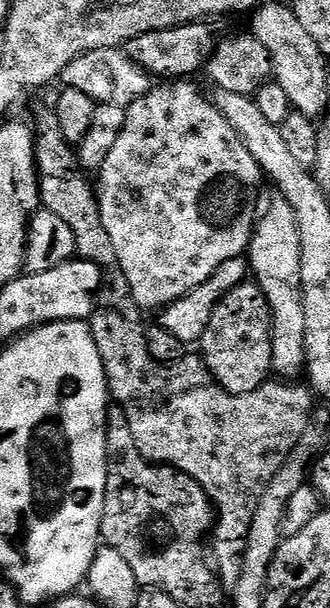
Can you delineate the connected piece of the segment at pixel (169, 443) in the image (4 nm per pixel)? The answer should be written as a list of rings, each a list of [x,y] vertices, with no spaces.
[[[51,106],[44,107],[37,113],[34,134],[36,172],[40,178],[40,201],[43,210],[54,213],[65,225],[70,225],[76,242],[76,255],[98,265],[104,278],[103,290],[96,301],[96,312],[90,320],[90,330],[94,345],[98,345],[98,353],[102,357],[111,398],[115,406],[126,413],[126,421],[130,421],[130,433],[134,433],[134,445],[138,453],[142,453],[142,457],[146,457],[150,463],[173,467],[175,471],[194,477],[194,481],[198,481],[198,485],[202,485],[206,494],[212,498],[216,516],[214,530],[210,535],[210,555],[219,578],[225,584],[235,585],[240,577],[240,567],[244,564],[250,527],[258,510],[258,503],[262,501],[262,493],[266,493],[266,485],[274,481],[274,473],[282,469],[298,441],[302,441],[309,427],[313,426],[313,392],[307,386],[296,387],[300,385],[293,385],[288,381],[269,381],[263,383],[254,393],[231,395],[226,389],[222,389],[222,385],[218,385],[199,354],[185,354],[181,363],[171,365],[154,361],[148,348],[145,312],[134,301],[134,293],[130,293],[130,281],[126,281],[126,273],[122,273],[118,253],[110,242],[107,229],[102,226],[102,213],[98,209],[93,180],[89,172],[81,167],[77,148],[70,141],[66,141],[66,136],[62,134],[58,117]]]

